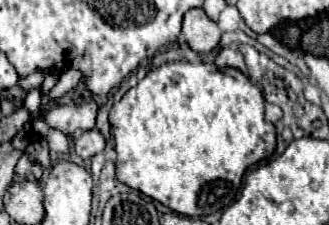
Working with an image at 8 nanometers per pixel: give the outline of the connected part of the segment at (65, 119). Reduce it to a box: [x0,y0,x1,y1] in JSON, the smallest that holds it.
[43,100,97,138]

